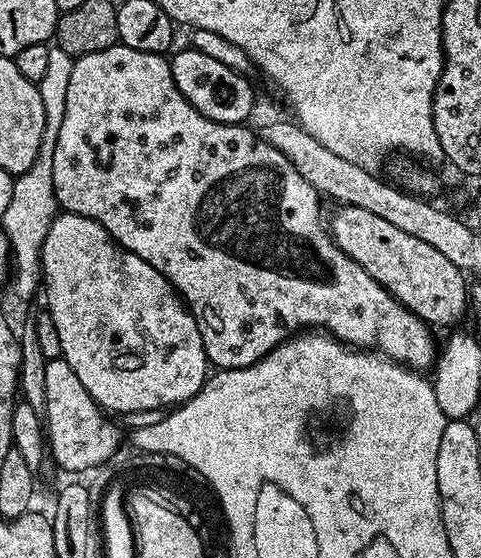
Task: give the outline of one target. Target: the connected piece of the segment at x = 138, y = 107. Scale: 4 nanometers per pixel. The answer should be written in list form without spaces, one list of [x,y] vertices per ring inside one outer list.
[[[118,42],[106,50],[75,57],[70,86],[66,90],[66,114],[62,114],[62,126],[58,130],[54,151],[53,192],[57,205],[63,211],[97,220],[116,243],[150,262],[150,266],[166,277],[196,319],[209,365],[217,369],[245,368],[256,364],[301,330],[323,330],[327,335],[335,336],[340,343],[357,350],[375,349],[381,356],[421,374],[427,373],[438,359],[438,340],[436,344],[432,337],[433,329],[409,308],[399,304],[378,282],[374,282],[374,278],[370,278],[370,274],[366,274],[366,270],[362,270],[362,266],[358,266],[358,262],[354,262],[354,258],[350,258],[332,240],[325,217],[324,220],[320,217],[321,194],[310,186],[310,182],[306,182],[306,178],[302,178],[302,174],[298,174],[298,170],[294,170],[290,158],[286,158],[282,150],[274,150],[274,146],[261,140],[255,131],[251,132],[244,124],[219,124],[198,114],[198,110],[194,110],[194,106],[182,98],[182,90],[178,90],[174,84],[167,55],[130,50],[130,46]]]

